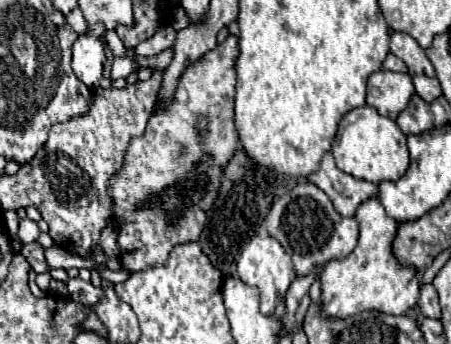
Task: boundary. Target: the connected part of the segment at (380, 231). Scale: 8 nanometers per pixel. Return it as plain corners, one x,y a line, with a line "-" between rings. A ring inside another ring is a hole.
377,198
363,202
355,214
359,222
359,242
345,260
331,260
319,274
321,282
321,316
351,318
363,310
377,310
385,314
405,314
417,304
419,278
413,268
401,268
397,258
391,254
391,242
397,234
397,222
387,216

